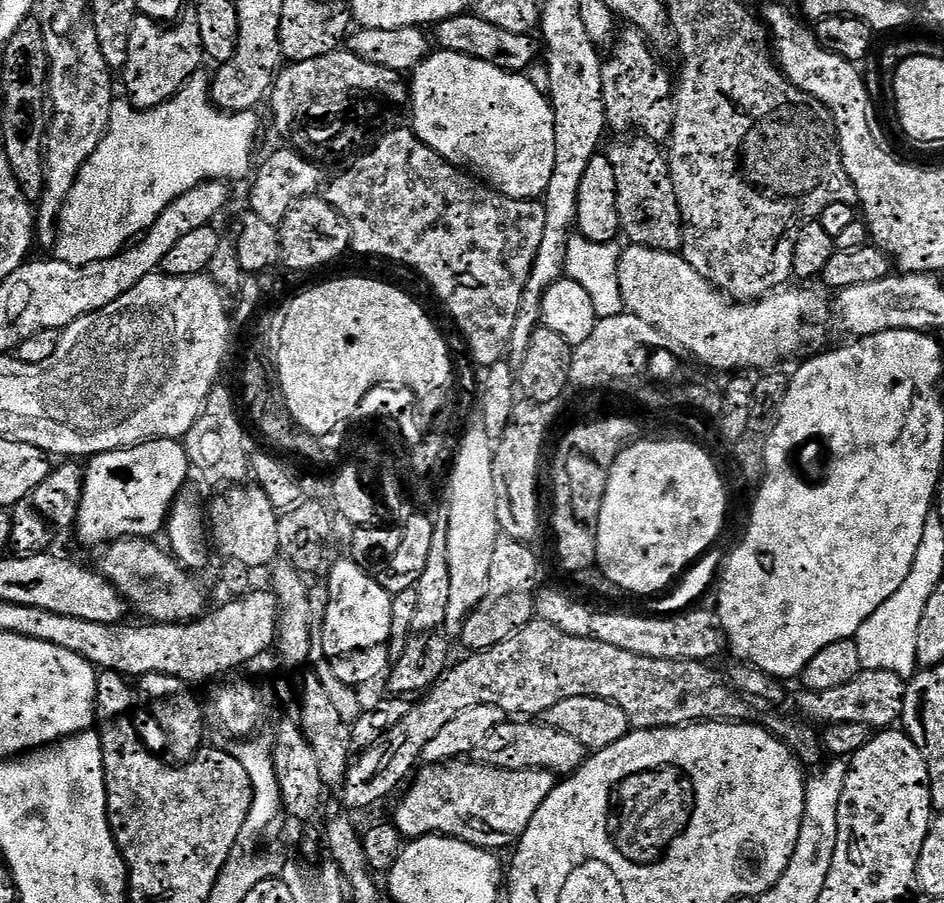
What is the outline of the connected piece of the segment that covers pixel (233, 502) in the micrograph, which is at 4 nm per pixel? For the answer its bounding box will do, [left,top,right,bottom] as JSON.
[206,482,280,570]

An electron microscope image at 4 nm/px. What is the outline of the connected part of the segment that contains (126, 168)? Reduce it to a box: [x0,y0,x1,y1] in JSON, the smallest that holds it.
[54,74,256,264]

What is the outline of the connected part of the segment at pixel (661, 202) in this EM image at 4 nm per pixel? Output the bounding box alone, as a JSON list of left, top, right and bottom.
[606,136,683,253]

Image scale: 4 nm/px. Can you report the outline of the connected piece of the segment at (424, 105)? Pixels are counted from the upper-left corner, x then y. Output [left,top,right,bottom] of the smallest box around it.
[410,51,556,200]

